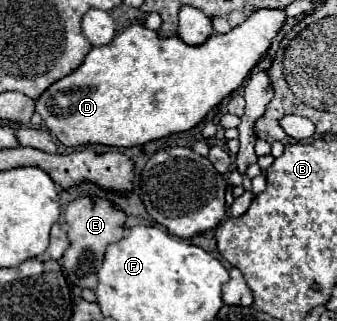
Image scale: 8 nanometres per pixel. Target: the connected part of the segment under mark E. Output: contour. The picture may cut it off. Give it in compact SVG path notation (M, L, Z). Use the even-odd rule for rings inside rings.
M82 194L68 204L64 218L68 222L70 248L62 256L62 268L72 284L76 284L80 288L94 290L98 284L96 276L98 276L98 270L102 266L106 246L112 242L118 242L124 236L126 214L106 198L92 198L88 194Z

